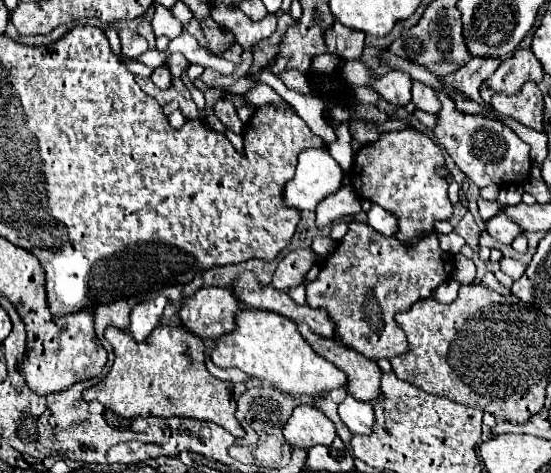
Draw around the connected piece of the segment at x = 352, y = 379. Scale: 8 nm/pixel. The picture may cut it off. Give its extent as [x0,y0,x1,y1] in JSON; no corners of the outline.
[297,323,381,401]

